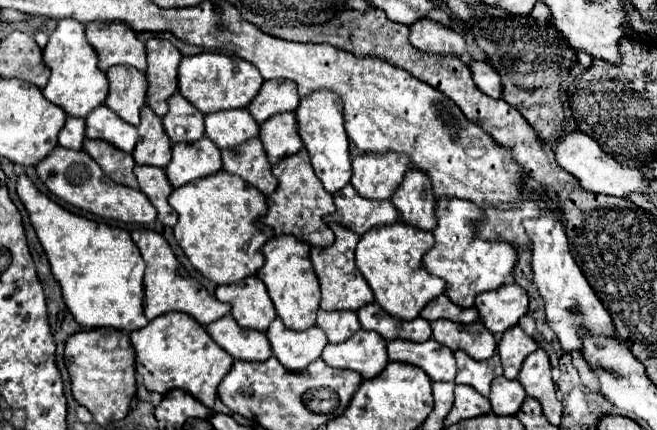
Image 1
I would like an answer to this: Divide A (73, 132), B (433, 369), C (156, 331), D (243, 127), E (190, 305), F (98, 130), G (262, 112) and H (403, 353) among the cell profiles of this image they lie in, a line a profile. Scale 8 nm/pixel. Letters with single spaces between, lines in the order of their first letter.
A
B H
C
D
E
F
G

